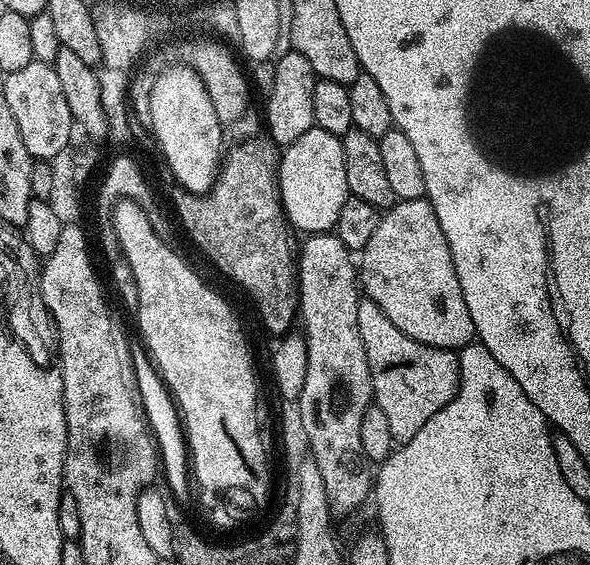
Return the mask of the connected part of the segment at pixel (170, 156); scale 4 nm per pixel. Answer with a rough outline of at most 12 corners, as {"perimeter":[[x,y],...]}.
{"perimeter":[[199,74],[157,81],[157,138],[176,184],[207,193],[223,124]]}

